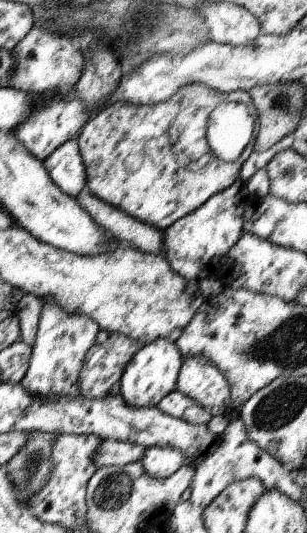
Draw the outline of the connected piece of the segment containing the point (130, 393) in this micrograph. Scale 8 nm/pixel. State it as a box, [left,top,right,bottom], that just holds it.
[120,338,184,408]

